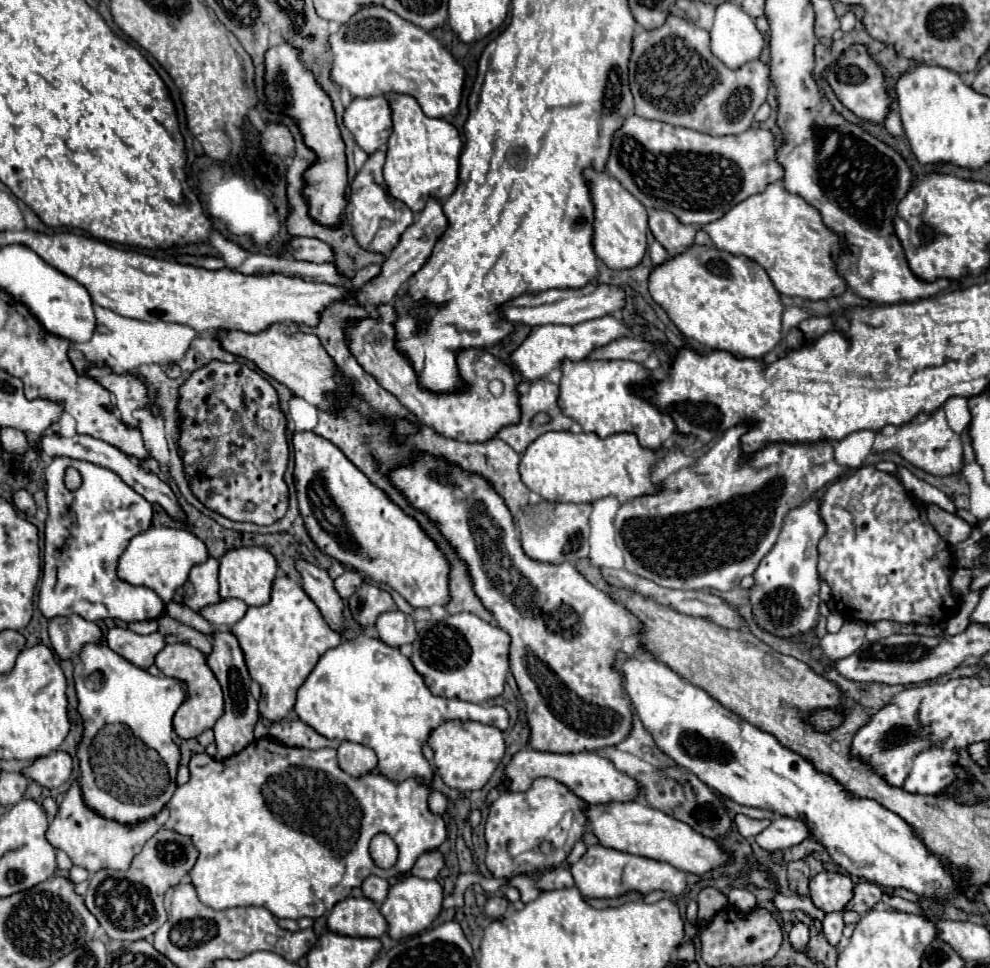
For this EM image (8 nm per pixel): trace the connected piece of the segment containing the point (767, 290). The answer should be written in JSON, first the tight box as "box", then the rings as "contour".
{"box":[649,244,781,360],"contour":[[[693,244],[687,252],[667,260],[663,266],[655,266],[649,278],[649,292],[657,304],[665,308],[675,326],[687,336],[697,340],[707,350],[723,350],[737,358],[763,360],[773,352],[781,340],[781,296],[775,290],[767,272],[745,256],[733,256],[709,246]]]}

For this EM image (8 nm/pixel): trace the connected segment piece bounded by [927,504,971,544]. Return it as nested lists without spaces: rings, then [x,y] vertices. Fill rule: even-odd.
[[[927,504],[927,516],[929,516],[929,522],[933,524],[933,528],[937,528],[939,536],[945,542],[959,544],[961,540],[969,538],[971,526],[963,518],[959,518],[957,514],[949,514],[935,504]]]

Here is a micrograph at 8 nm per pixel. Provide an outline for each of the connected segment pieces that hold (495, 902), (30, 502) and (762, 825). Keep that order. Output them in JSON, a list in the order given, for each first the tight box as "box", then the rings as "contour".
[{"box":[485,896,509,918],"contour":[[[489,896],[487,898],[487,904],[485,904],[485,914],[489,918],[501,918],[509,908],[509,900],[507,898],[501,898],[501,896]]]},{"box":[13,490,37,516],"contour":[[[25,490],[15,492],[13,502],[15,502],[15,506],[17,506],[23,514],[27,514],[27,516],[35,516],[37,506],[35,506],[35,500],[33,500],[33,496],[31,496],[29,492],[25,492]]]},{"box":[733,814,769,838],"contour":[[[737,814],[733,818],[733,822],[735,822],[739,834],[745,836],[745,838],[753,838],[769,826],[769,820],[755,820],[755,818],[749,818],[749,816],[743,816],[743,814]]]}]

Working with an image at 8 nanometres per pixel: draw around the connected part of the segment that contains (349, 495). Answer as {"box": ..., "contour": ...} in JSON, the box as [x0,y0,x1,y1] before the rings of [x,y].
{"box":[293,432,451,608],"contour":[[[297,432],[293,436],[293,448],[299,512],[319,550],[353,566],[375,582],[389,584],[415,608],[447,606],[451,600],[451,566],[443,550],[421,524],[393,504],[389,496],[329,440],[315,432]]]}

